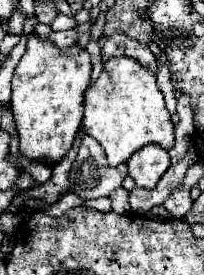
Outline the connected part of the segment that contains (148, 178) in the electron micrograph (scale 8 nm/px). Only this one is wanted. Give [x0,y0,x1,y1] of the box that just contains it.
[128,147,170,189]

